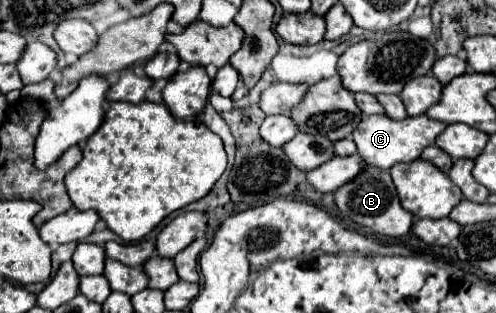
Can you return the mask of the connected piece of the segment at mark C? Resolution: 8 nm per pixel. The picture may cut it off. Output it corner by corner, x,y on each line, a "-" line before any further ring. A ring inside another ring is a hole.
375,114
365,116
359,126
353,132
353,142
357,144
359,156
375,168
387,170
397,162
411,162
421,156
421,152
435,142
435,138
445,130
445,124
431,120
429,116
417,116
417,118
405,118
401,122
391,120
387,114

